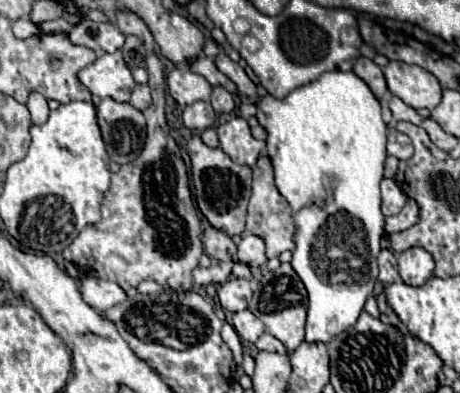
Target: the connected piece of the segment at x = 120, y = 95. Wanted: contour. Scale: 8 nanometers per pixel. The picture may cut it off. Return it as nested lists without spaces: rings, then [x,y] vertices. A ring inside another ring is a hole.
[[[122,52],[98,56],[90,66],[78,72],[78,80],[98,98],[110,96],[116,102],[128,102],[134,88],[134,78],[126,66]]]

